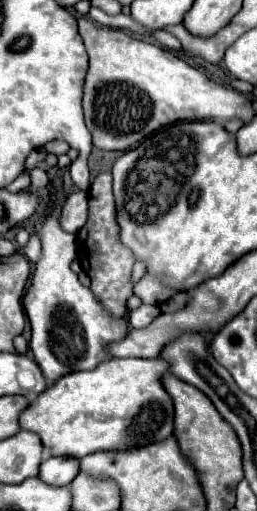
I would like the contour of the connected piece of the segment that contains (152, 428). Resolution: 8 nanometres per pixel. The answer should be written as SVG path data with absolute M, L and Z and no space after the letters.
M110 358L92 372L70 372L48 386L20 414L20 428L36 432L50 456L82 458L94 452L130 450L172 434L174 406L160 384L168 364L160 358Z

